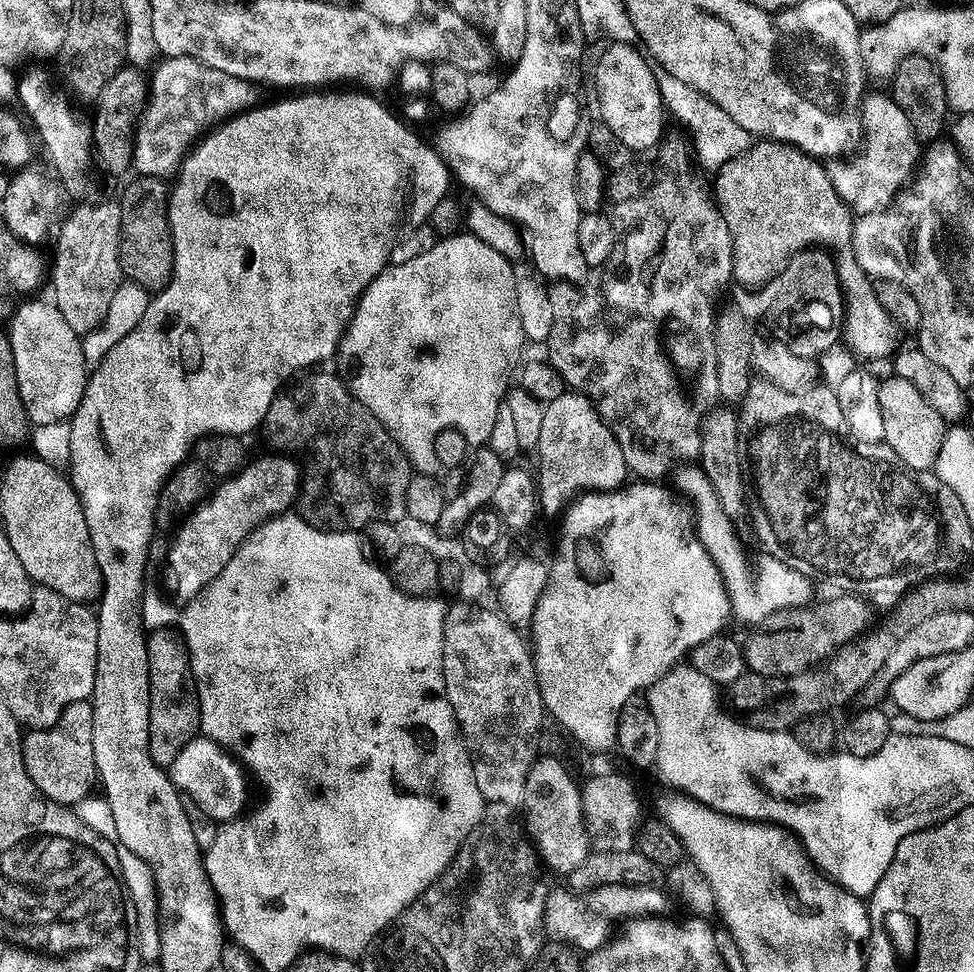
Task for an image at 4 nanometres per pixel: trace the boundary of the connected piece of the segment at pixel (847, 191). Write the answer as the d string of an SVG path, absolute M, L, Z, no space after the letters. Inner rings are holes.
M880 92L865 95L860 101L859 131L864 134L864 145L860 153L853 160L836 158L827 165L828 177L836 193L855 215L864 215L880 211L892 200L889 193L896 188L896 184L904 179L904 174L912 162L915 149L922 146L912 133L910 122L906 122L906 114L898 110L891 95Z

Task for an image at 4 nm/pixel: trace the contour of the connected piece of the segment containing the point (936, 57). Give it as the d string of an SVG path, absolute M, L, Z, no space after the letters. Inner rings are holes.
M911 6L895 12L884 24L868 26L860 34L860 53L864 75L869 81L891 81L896 64L904 56L925 56L941 72L942 64L936 64L946 54L946 6L936 6L933 12L915 12Z

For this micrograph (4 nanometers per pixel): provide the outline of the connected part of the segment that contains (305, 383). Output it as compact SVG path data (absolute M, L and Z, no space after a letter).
M320 370L309 371L300 378L305 380L297 379L281 387L274 402L270 402L262 425L264 440L272 447L269 449L295 458L302 469L295 511L307 524L321 528L323 532L359 533L374 522L399 525L400 519L403 521L406 516L406 486L410 486L414 474L412 465L398 442L394 442L392 433L352 396L347 383L337 373L336 377L332 372L316 371Z

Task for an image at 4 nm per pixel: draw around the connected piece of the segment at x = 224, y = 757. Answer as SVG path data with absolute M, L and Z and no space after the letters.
M197 735L195 740L182 746L182 754L174 758L170 769L172 783L180 789L187 799L193 800L210 819L217 822L232 822L237 819L240 811L243 813L244 799L248 792L244 789L243 767L219 744L209 740L207 736Z

